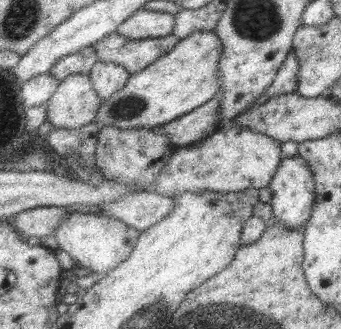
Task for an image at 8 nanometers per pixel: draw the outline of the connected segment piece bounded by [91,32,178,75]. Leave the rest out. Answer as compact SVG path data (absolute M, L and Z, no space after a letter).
M113 32L96 40L91 47L99 61L119 65L131 75L139 73L157 61L157 58L169 53L177 41L177 37L171 34L157 39L137 40Z

